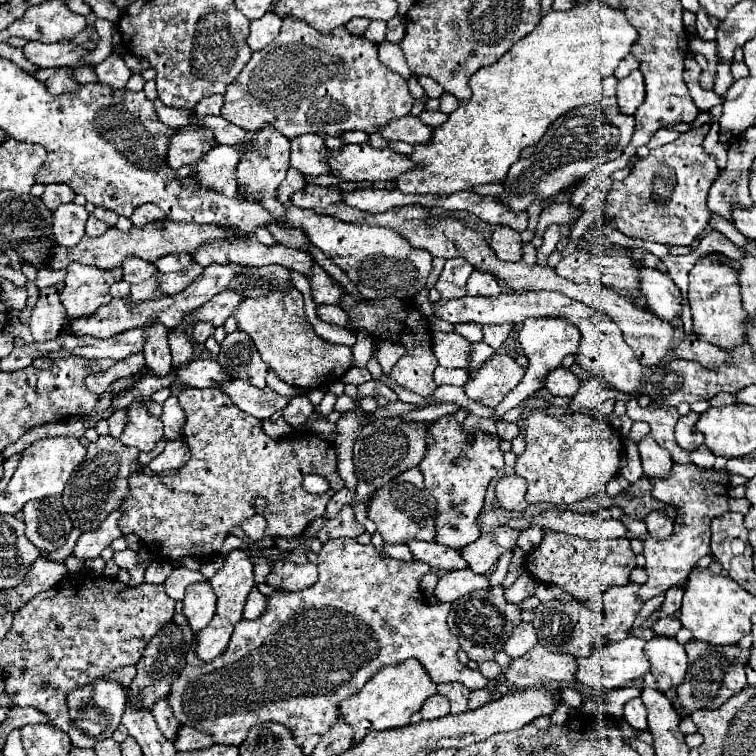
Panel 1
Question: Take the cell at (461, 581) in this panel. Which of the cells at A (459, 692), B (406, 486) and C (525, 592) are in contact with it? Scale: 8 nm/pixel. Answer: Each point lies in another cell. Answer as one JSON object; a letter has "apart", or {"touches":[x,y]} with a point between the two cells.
{"A":"apart","B":"apart","C":"apart"}

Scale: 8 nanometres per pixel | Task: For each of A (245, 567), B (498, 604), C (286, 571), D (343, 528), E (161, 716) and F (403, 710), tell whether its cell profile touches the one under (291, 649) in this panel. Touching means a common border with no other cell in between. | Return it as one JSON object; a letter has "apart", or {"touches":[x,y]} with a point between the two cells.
{"A":{"touches":[217,655]},"B":{"touches":[450,630]},"C":{"touches":[307,587]},"D":{"touches":[340,537]},"E":{"touches":[172,711]},"F":{"touches":[382,667]}}

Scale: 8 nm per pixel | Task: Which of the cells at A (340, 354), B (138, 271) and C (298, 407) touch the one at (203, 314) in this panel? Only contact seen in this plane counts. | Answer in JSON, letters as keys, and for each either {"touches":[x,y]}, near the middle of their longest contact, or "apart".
{"A":{"touches":[238,306]},"B":"apart","C":"apart"}

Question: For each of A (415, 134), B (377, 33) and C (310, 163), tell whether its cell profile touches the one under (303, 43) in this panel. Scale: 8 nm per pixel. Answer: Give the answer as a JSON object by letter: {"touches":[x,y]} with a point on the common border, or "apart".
{"A":{"touches":[392,119]},"B":{"touches":[371,39]},"C":{"touches":[307,133]}}

